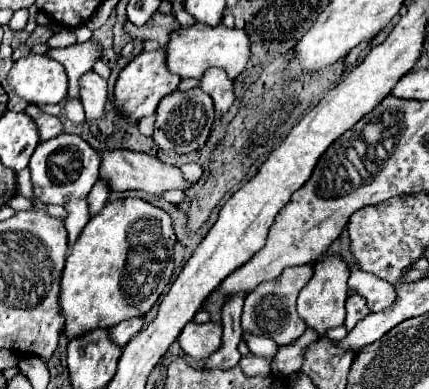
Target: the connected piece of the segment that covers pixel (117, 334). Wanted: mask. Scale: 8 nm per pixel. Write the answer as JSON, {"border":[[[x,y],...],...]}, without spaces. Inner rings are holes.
{"border":[[[131,318],[131,320],[125,320],[117,326],[113,326],[109,332],[111,332],[111,338],[115,340],[115,344],[125,346],[141,328],[143,328],[143,318]]]}

